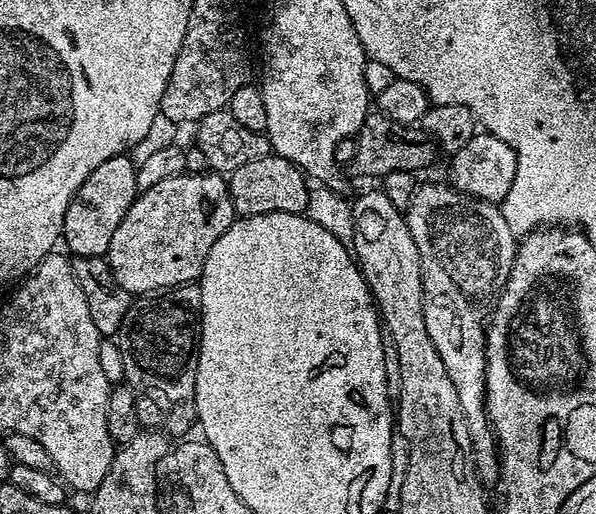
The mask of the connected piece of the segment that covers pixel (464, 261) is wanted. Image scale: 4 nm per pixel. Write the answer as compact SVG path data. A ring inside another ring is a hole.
M449 183L419 184L404 216L412 239L416 239L416 251L420 251L424 327L428 327L428 339L432 339L432 347L436 347L436 355L440 355L444 371L448 371L448 379L452 379L452 387L456 387L460 407L464 407L464 419L472 439L474 472L483 479L497 478L500 473L498 442L494 440L494 430L486 415L486 330L492 303L502 294L514 266L515 235L508 223L504 223L502 210L495 202L470 197Z

